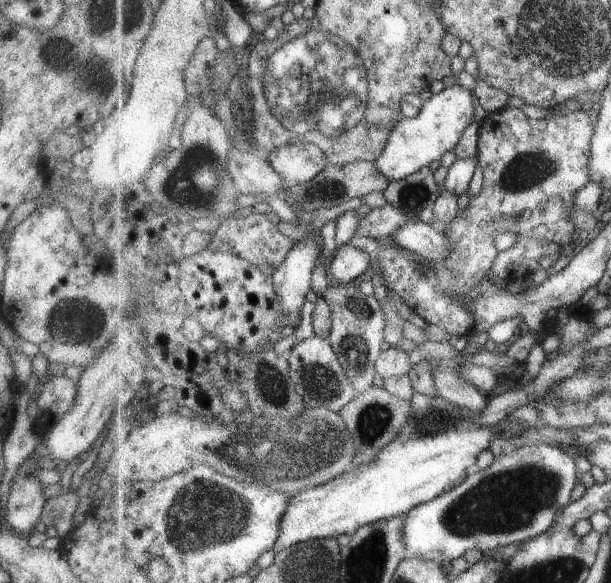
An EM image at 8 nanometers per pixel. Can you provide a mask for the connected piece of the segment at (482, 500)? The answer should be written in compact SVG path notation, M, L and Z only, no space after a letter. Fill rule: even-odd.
M543 443L515 448L510 455L503 455L485 471L475 471L463 484L439 495L427 503L414 507L406 514L403 541L409 558L423 557L433 561L451 562L464 557L469 550L491 551L515 543L525 543L546 534L553 527L557 513L573 501L573 491L579 483L577 457L563 447Z

